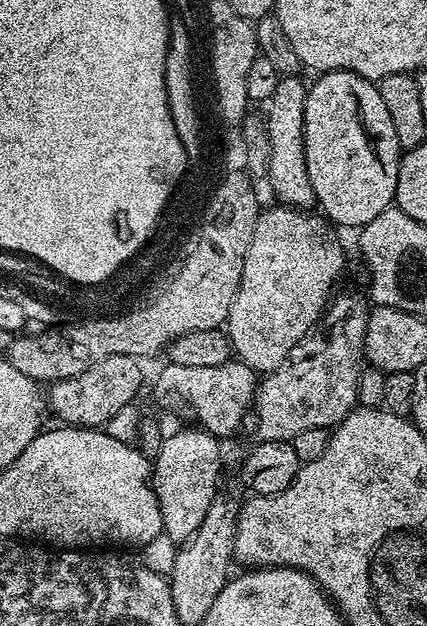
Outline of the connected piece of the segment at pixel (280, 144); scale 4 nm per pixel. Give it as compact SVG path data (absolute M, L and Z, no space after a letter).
M285 75L278 81L278 89L266 100L268 112L262 115L264 127L268 130L268 165L266 176L272 191L281 204L297 209L308 209L316 203L316 194L310 185L310 173L306 173L306 153L304 152L304 114L306 113L306 97L309 84L303 83L300 75Z

